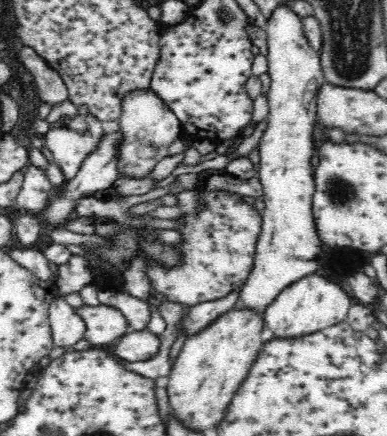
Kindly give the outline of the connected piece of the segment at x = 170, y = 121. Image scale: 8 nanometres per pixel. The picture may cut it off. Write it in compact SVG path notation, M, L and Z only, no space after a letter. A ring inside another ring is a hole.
M150 87L146 92L135 90L126 95L122 103L119 127L124 138L120 143L120 154L118 155L120 165L118 167L118 173L119 177L129 177L129 179L141 179L141 177L147 176L159 161L168 156L167 147L183 132L178 117ZM143 147L153 149L155 155L148 159L139 157L139 151Z

